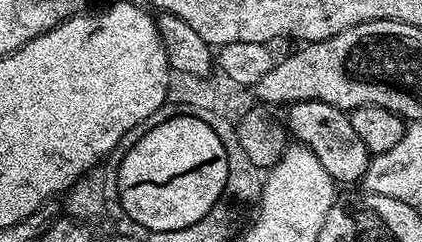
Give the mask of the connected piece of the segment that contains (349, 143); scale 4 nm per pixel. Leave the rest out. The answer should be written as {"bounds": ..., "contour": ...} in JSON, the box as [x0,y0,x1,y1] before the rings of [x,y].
{"bounds":[287,101,371,185],"contour":[[[300,101],[288,106],[289,121],[287,117],[287,129],[294,142],[306,145],[319,163],[323,163],[327,175],[331,175],[334,182],[349,185],[352,181],[360,182],[365,176],[371,160],[371,154],[359,139],[355,127],[351,127],[349,113],[343,109],[336,109],[322,101]]]}

